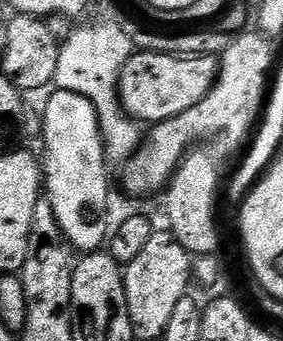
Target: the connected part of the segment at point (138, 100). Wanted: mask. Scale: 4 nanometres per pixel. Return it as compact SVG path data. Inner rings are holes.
M134 52L121 69L119 96L121 108L138 123L169 121L191 111L217 82L217 57L179 57L172 53Z

